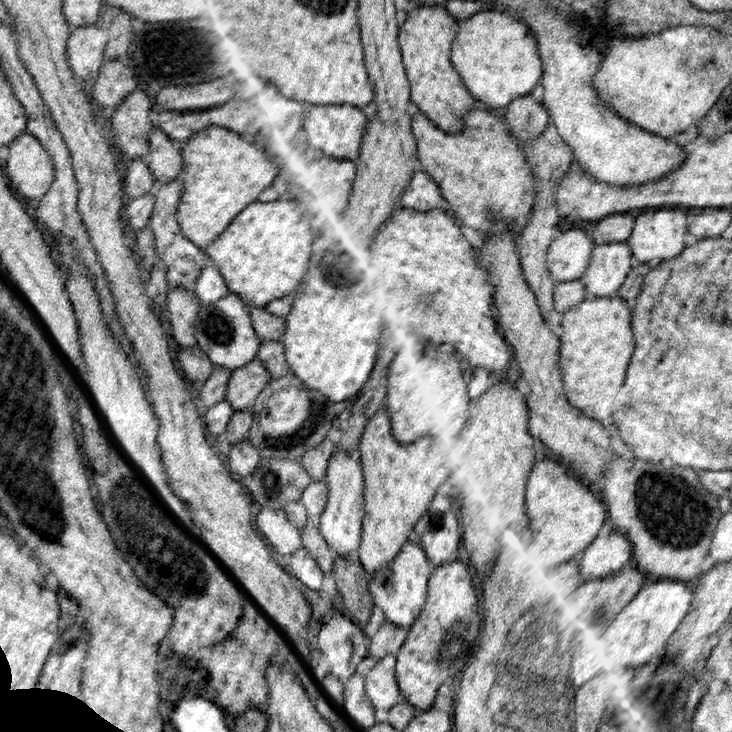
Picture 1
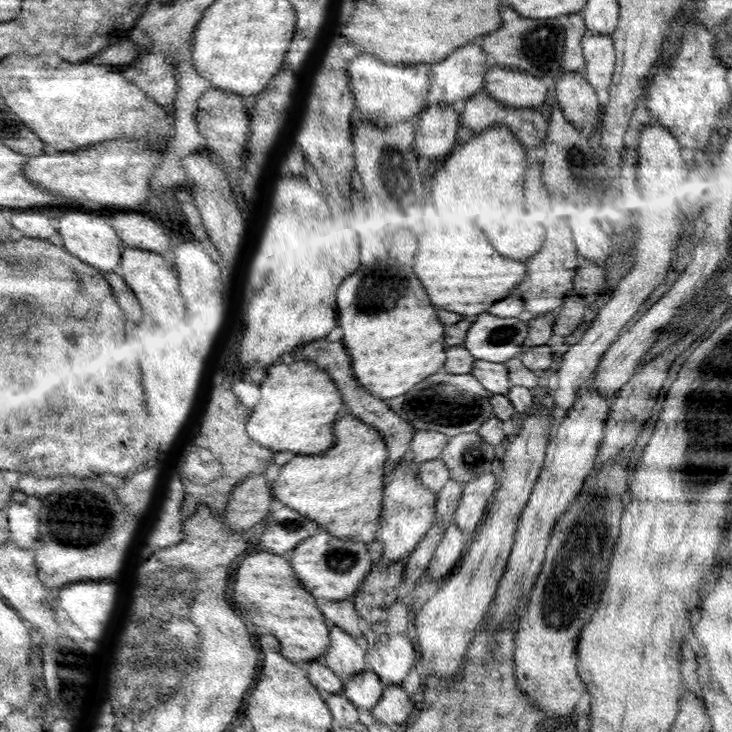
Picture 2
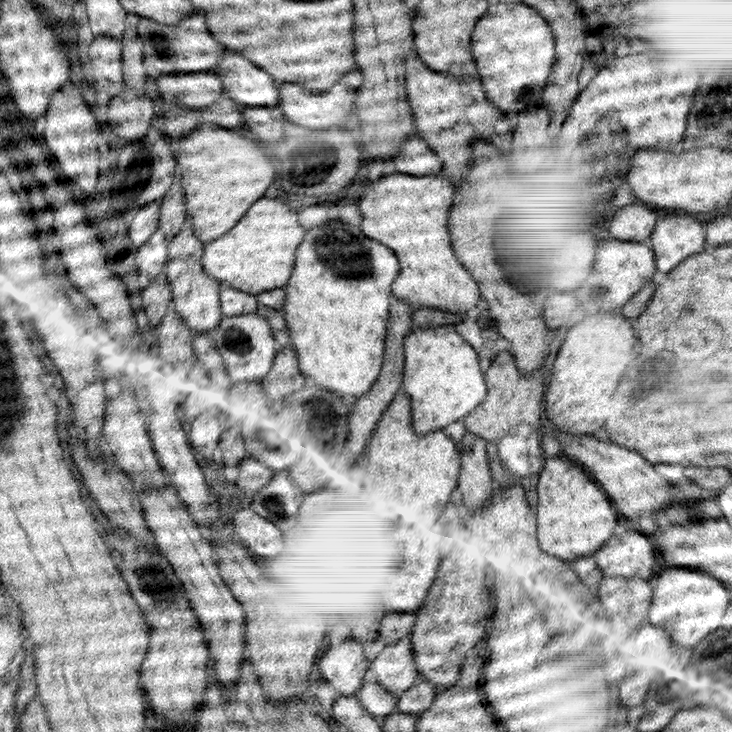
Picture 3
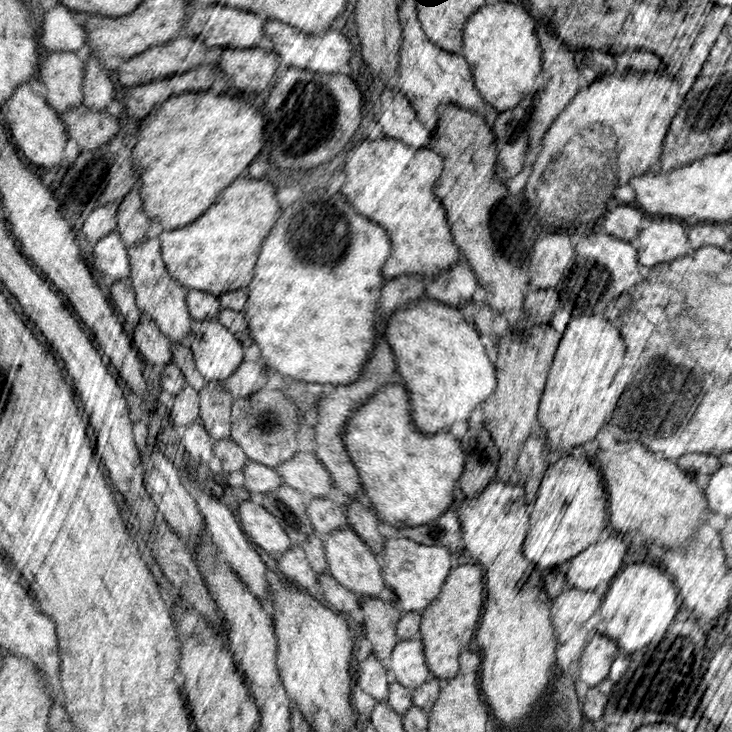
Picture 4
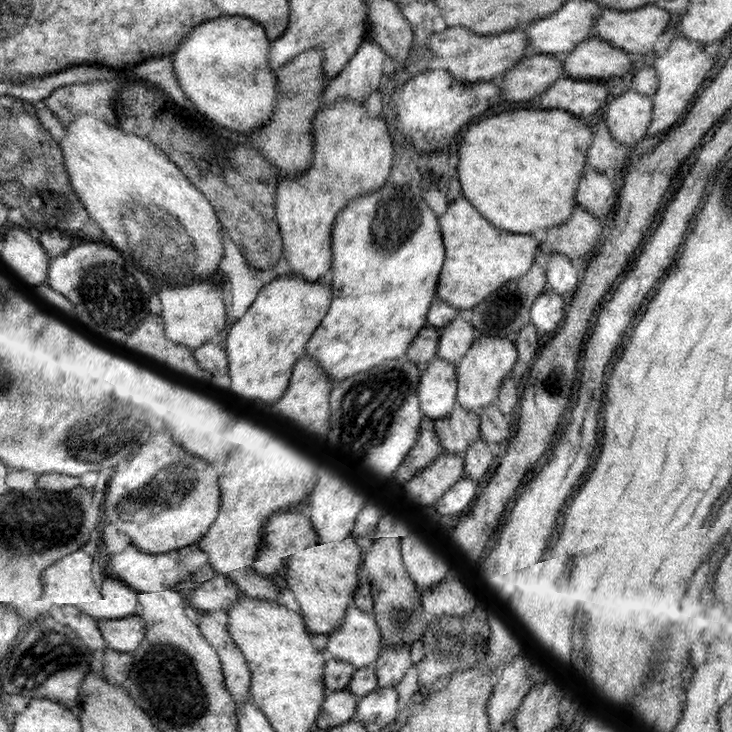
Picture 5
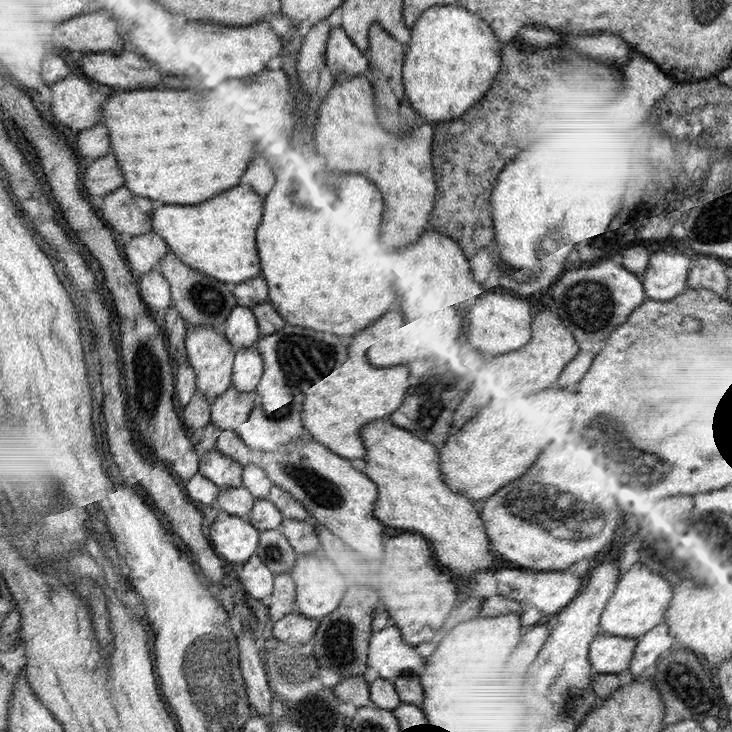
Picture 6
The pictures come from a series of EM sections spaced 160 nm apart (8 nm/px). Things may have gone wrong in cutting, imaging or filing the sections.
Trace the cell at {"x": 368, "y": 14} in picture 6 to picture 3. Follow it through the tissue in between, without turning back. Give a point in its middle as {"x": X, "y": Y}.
{"x": 450, "y": 112}

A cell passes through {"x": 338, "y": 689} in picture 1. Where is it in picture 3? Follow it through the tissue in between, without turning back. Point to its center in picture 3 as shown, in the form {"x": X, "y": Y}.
{"x": 348, "y": 713}

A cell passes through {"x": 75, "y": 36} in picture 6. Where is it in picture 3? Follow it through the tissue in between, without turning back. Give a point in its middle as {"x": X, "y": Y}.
{"x": 195, "y": 90}

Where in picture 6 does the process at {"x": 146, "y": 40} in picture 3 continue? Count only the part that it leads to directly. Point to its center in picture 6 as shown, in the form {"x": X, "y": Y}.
{"x": 55, "y": 0}

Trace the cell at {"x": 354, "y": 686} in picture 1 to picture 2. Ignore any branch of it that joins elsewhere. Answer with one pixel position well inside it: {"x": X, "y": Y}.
{"x": 363, "y": 693}

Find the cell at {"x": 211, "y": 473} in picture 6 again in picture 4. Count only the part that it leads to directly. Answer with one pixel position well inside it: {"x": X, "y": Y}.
{"x": 214, "y": 407}

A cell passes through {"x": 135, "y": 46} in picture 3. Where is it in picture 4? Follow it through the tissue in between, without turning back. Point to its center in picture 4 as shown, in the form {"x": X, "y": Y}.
{"x": 97, "y": 96}

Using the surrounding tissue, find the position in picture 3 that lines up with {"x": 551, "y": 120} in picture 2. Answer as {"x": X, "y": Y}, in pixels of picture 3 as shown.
{"x": 162, "y": 120}

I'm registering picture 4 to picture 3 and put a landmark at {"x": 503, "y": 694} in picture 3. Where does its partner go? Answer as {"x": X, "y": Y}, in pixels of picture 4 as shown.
{"x": 487, "y": 697}

